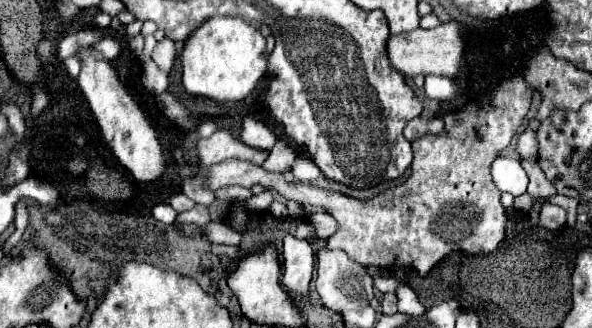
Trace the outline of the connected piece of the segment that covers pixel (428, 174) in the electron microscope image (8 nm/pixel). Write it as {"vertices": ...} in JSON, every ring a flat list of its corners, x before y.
{"vertices":[[510,77,490,93,444,115,444,131,440,135,424,135,412,141,412,175,402,185,368,201,330,193,312,183,288,183,282,173,266,171,244,159,230,159,214,165,208,187,212,191,228,185,250,189,260,183,262,187,276,189,286,199,302,205,320,205,340,225,340,229,326,239,330,249,346,251,350,259,364,267,412,267,420,277,426,277,452,251,464,251,470,255,492,253,504,239,508,219,506,209,500,203,502,191,496,189,492,181,490,165,518,133,530,103,530,87,522,77]]}

